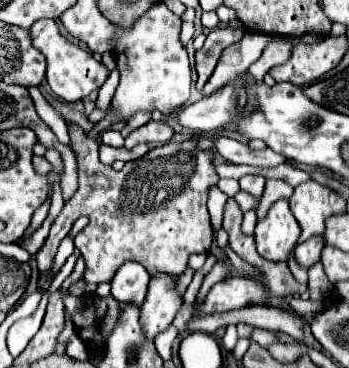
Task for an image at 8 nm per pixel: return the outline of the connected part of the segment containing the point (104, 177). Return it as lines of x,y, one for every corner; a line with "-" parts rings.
66,122
72,142
72,152
78,162
78,190
76,194
64,204
60,216
54,220
50,234
44,242
44,246
38,250
38,270
46,272
52,266
52,258
56,256
58,246
62,238
70,230
70,222
78,220
80,216
88,216
88,226
76,236
76,248
82,252
86,260
86,274
84,280
88,284
100,284
110,282
116,274
116,270
128,262
140,262
152,276
154,274
170,274
180,276
188,266
188,256
194,252
208,252
214,242
214,232
210,226
210,216
206,210
206,198
208,188
218,182
218,174
214,172
212,152
210,150
198,150
196,140
180,142
180,144
164,144
158,148
152,148
142,158
132,160
124,166
124,170
116,172
112,166
104,166
98,160
98,142
90,140
88,134
72,122

